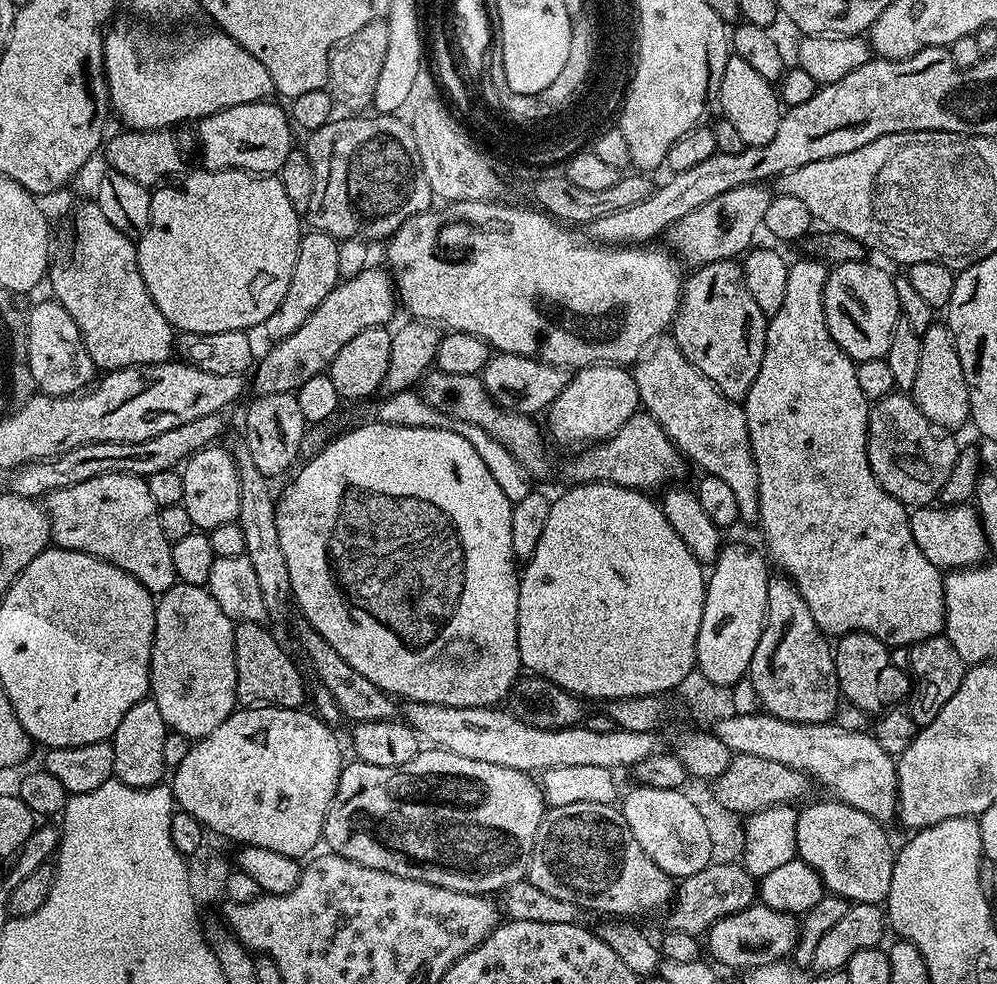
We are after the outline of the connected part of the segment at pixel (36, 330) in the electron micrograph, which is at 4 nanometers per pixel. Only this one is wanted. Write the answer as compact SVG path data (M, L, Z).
M47 298L41 304L34 303L27 309L29 326L29 344L26 349L28 369L34 376L37 389L46 396L75 396L87 389L97 379L98 369L95 362L90 358L86 346L82 342L82 334L70 318L70 314L61 306L55 298Z

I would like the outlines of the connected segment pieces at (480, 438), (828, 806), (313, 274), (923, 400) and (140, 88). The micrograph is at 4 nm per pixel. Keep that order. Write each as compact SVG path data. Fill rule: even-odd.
M416 390L394 392L385 395L385 397L375 416L379 423L393 424L394 426L414 426L415 428L448 428L454 434L462 434L462 438L466 438L466 442L470 442L474 446L474 450L478 450L482 462L486 462L490 474L494 474L494 482L498 482L502 494L506 494L510 503L522 502L522 498L526 498L526 494L534 491L534 484L528 481L531 480L529 472L516 461L514 454L510 454L510 450L506 450L506 446L502 446L502 442L498 442L490 434L486 434L486 430L482 430L482 426L470 422L458 422L454 418L442 415L441 412L430 407L419 391Z
M834 798L824 802L816 802L799 811L798 829L795 835L796 850L799 859L809 866L824 882L825 889L833 895L838 895L851 903L880 904L887 901L890 890L890 879L893 877L893 862L895 860L894 846L883 828L883 823L871 818Z
M308 230L301 235L298 262L294 262L290 290L286 290L286 298L282 298L278 310L274 310L274 314L270 314L270 318L266 318L262 325L262 332L269 336L269 341L285 340L290 334L294 334L294 330L298 330L298 326L302 326L302 322L306 322L306 318L310 318L310 314L314 314L314 310L322 306L326 294L330 294L330 290L334 290L340 283L342 277L338 270L339 249L338 241L325 232Z
M934 322L920 337L922 355L918 361L918 378L914 378L914 386L910 389L913 402L934 422L939 428L957 430L970 420L970 394L966 386L966 374L962 374L962 358L958 358L958 346L954 346L954 338L947 323Z
M128 24L114 28L104 37L104 77L108 79L111 111L124 123L121 125L125 129L145 132L155 128L167 129L183 120L199 122L210 114L218 114L218 110L253 104L273 95L272 79L266 66L262 66L262 62L258 62L254 54L238 46L238 42L234 42L234 38L230 38L225 32L211 30L212 32L204 32L201 36L171 40L168 36L148 36L144 29L131 28Z

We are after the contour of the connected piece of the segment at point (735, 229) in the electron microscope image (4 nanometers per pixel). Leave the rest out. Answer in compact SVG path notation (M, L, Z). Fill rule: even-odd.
M763 183L743 184L734 190L726 190L726 194L718 194L718 198L710 198L710 202L698 206L698 210L683 216L666 233L666 239L672 243L673 249L671 248L671 251L685 265L688 263L692 264L691 266L709 264L719 260L736 260L743 257L753 247L754 241L752 239L755 238L756 231L759 233L763 229L766 209L768 209L772 201L773 193L771 191L767 192L764 188L767 187Z

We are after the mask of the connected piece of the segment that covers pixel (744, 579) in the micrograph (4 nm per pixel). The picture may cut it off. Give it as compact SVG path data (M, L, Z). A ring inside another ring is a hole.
M740 542L725 543L711 567L705 583L696 663L697 669L714 684L730 688L747 675L768 608L770 571L767 567L762 552Z

